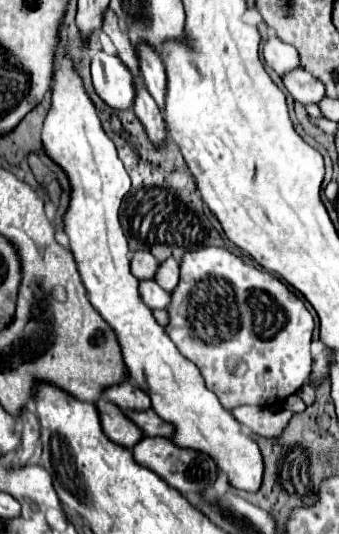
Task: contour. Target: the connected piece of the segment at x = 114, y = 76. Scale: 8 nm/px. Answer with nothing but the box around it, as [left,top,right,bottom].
[92,51,136,111]

